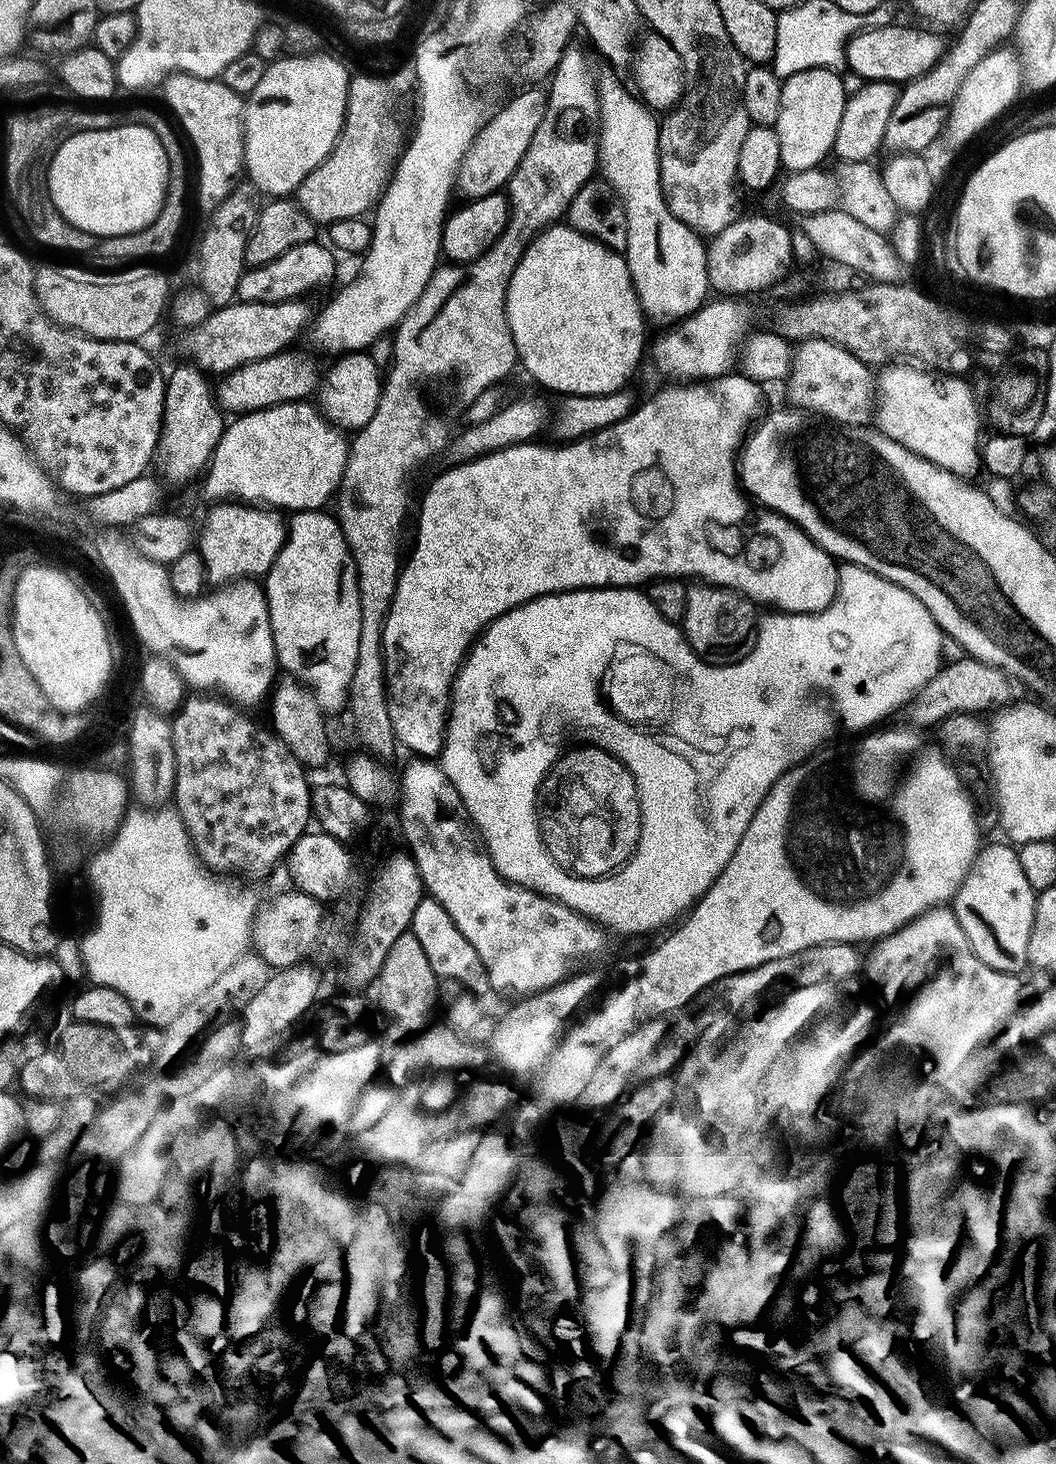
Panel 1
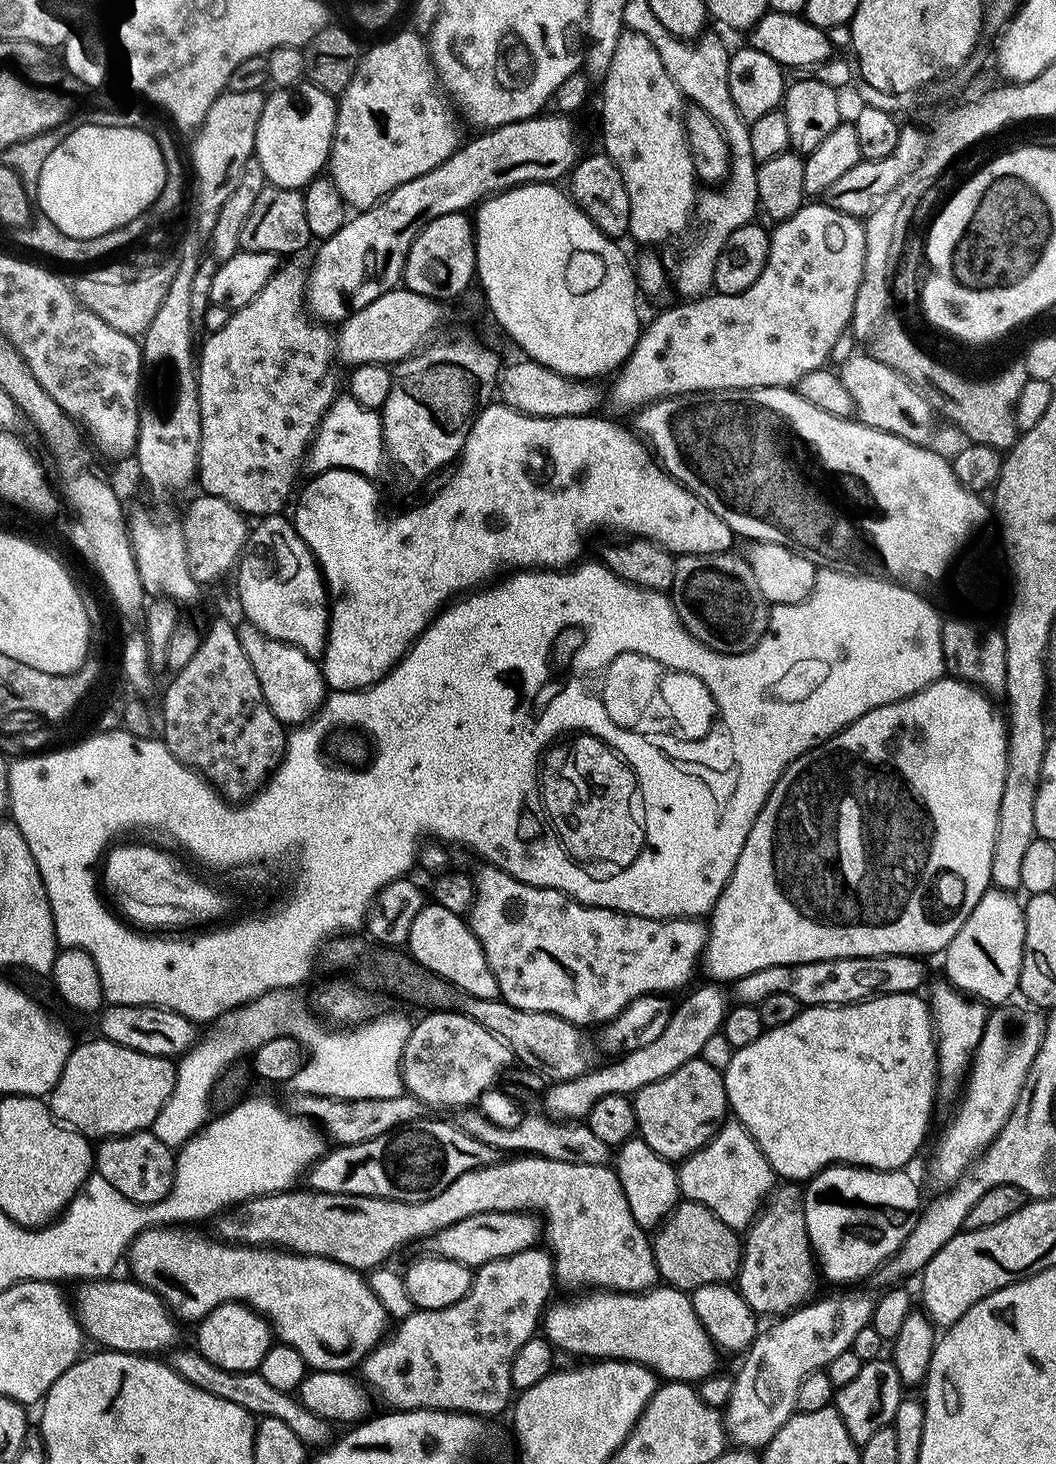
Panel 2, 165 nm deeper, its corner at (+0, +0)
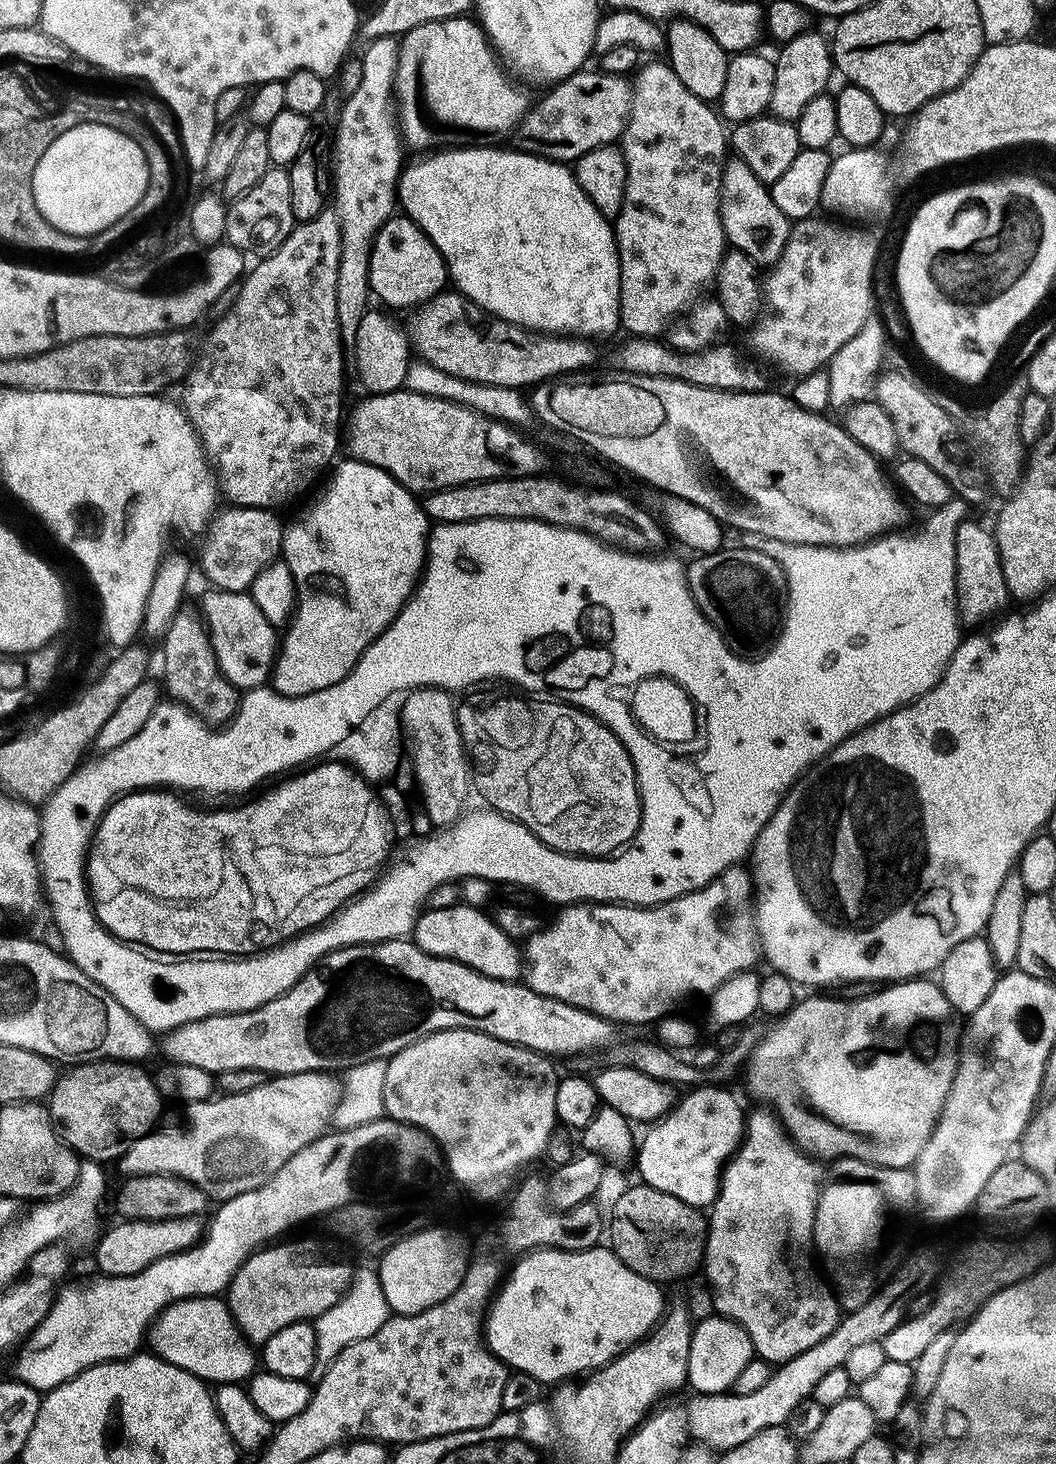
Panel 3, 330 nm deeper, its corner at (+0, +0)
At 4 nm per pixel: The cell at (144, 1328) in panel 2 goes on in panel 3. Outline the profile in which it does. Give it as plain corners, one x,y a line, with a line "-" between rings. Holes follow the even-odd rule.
191,1296
168,1304
146,1333
146,1344
168,1364
178,1366
212,1386
247,1381
258,1368
258,1356
236,1327
227,1303
220,1296

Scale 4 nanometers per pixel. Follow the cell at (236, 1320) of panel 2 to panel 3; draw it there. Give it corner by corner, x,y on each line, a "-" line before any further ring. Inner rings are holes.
292,1240
289,1244
276,1242
252,1253
242,1262
226,1289
226,1303
241,1335
253,1346
262,1346
270,1334
278,1334
282,1326
290,1326
299,1320
312,1322
339,1302
350,1283
350,1269
340,1260
324,1253
316,1240

